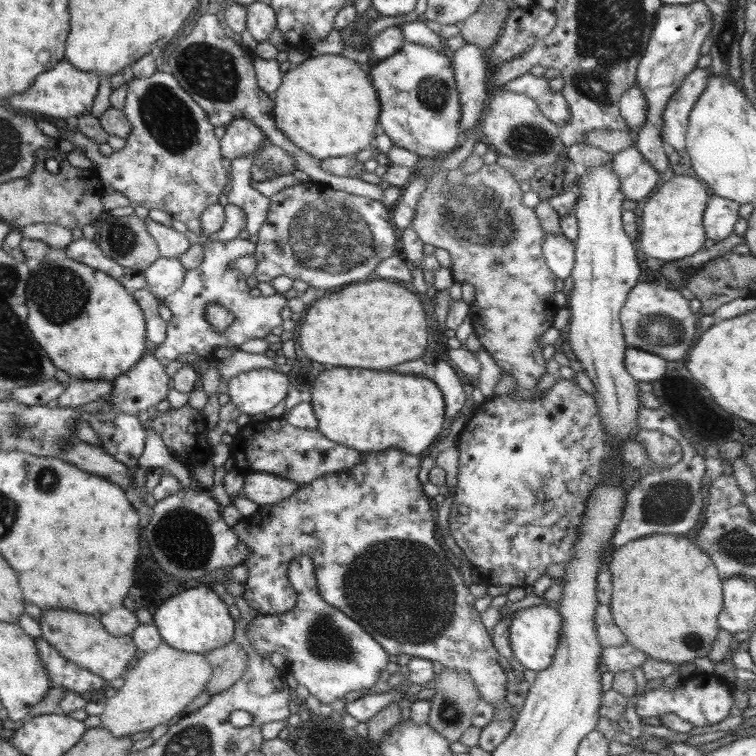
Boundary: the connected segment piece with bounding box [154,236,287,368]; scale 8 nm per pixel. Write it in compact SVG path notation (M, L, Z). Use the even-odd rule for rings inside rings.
M239 236L228 242L206 240L203 244L202 262L196 268L187 269L183 284L163 300L172 311L172 320L167 322L164 342L154 350L154 357L160 365L166 368L182 354L195 354L208 362L219 362L241 351L239 347L252 338L265 338L272 329L282 325L287 314L287 299L284 294L252 296L246 283L247 276L238 268L232 267L236 258L254 254L255 248L256 244ZM209 304L219 304L234 316L234 321L224 331L209 324L205 316Z

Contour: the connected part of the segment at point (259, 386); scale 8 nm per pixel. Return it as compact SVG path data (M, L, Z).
M270 368L241 372L228 381L230 402L250 418L266 414L286 398L291 384L288 377Z

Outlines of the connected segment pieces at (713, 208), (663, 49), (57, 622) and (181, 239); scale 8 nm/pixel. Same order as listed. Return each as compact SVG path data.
M710 194L703 216L706 238L718 242L732 233L739 218L739 208L740 204L734 200Z
M702 1L683 5L663 4L656 15L656 24L652 29L644 55L638 63L635 84L646 98L648 112L644 124L634 132L635 147L661 174L664 174L669 164L662 147L661 134L662 124L664 124L662 114L672 95L684 83L686 75L697 67L696 64L701 57L700 46L707 40L712 26L714 23L712 23L710 9Z
M62 607L58 610L42 609L42 612L44 613L38 620L42 638L50 643L62 658L106 681L114 681L126 673L126 666L137 650L131 635L112 635L102 626L98 614L77 613L62 610Z
M149 217L146 221L146 229L158 245L160 257L177 259L190 248L191 242L185 233L179 232L171 226L162 225Z

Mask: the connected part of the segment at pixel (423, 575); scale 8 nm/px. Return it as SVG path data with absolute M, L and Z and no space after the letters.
M384 450L384 452L372 452L372 454L366 454L362 464L356 464L354 468L346 468L346 470L338 470L338 472L326 476L323 475L312 482L301 485L292 496L284 498L277 503L269 505L259 505L258 511L254 515L249 517L243 517L231 528L234 530L234 534L238 536L240 542L248 548L250 555L241 563L246 569L248 569L248 578L243 582L244 593L242 596L244 600L248 602L250 608L254 608L258 615L279 615L282 612L288 612L292 610L297 601L296 591L293 590L288 575L285 573L288 565L297 556L307 556L313 563L313 568L317 580L317 588L319 589L320 596L328 604L334 605L340 612L349 616L354 622L357 622L366 632L369 632L370 636L390 654L398 656L399 654L408 654L408 656L414 656L419 659L438 660L442 666L446 668L452 668L456 672L466 672L476 688L480 696L488 702L490 705L496 707L496 714L494 714L494 720L484 726L482 729L478 747L491 753L494 749L502 743L502 741L510 734L512 727L514 727L514 720L516 718L510 718L510 704L504 700L506 695L506 685L508 684L508 678L506 678L505 670L498 663L498 651L493 645L491 635L489 635L488 625L484 623L484 619L480 618L480 613L474 607L475 598L464 582L462 581L462 574L452 566L451 560L448 560L450 550L448 546L442 542L439 537L436 524L434 523L434 510L432 510L432 504L428 500L427 494L424 492L423 484L418 478L418 471L420 470L419 456L414 456L400 450Z

